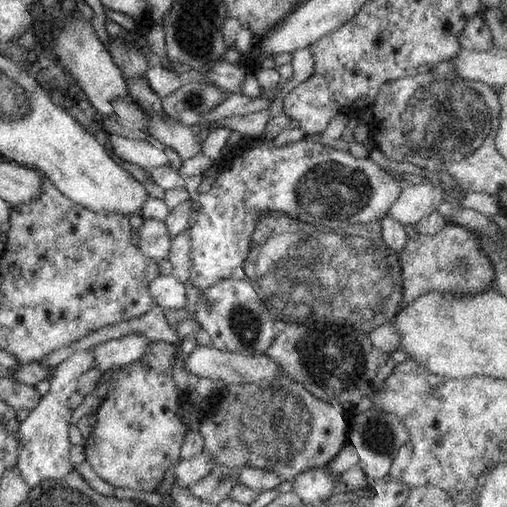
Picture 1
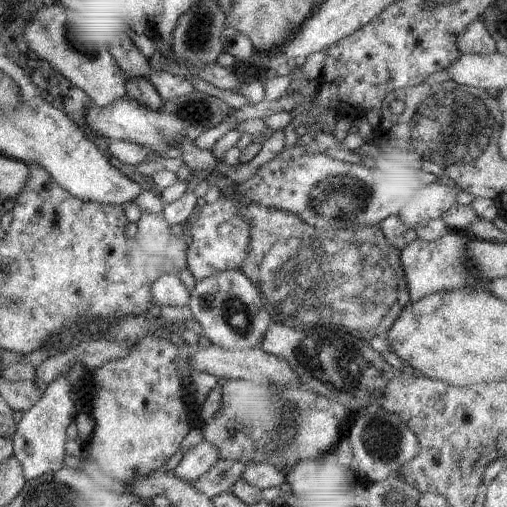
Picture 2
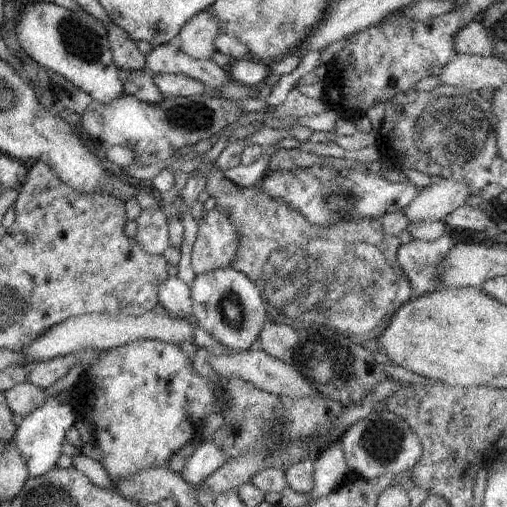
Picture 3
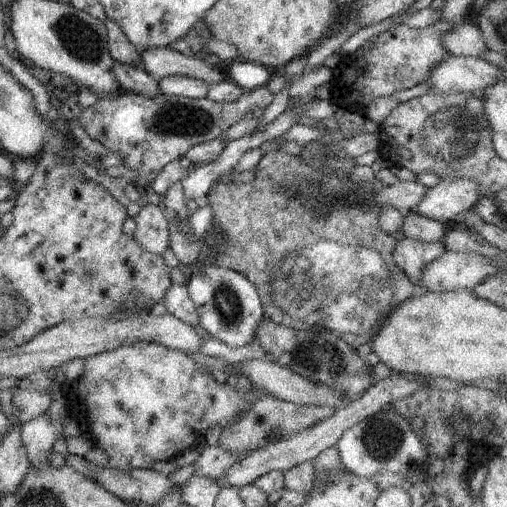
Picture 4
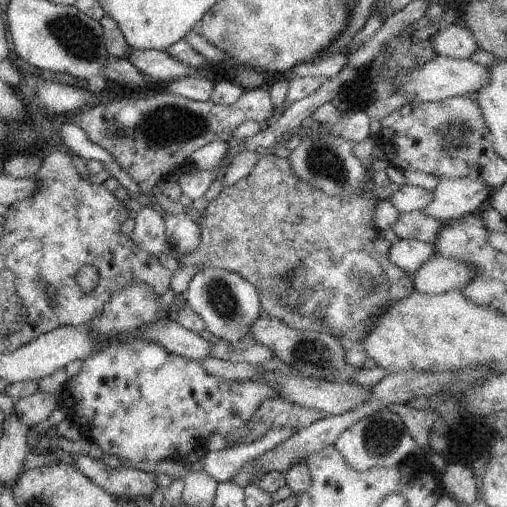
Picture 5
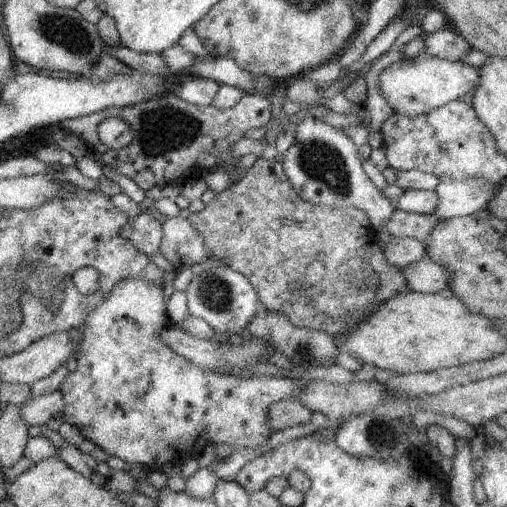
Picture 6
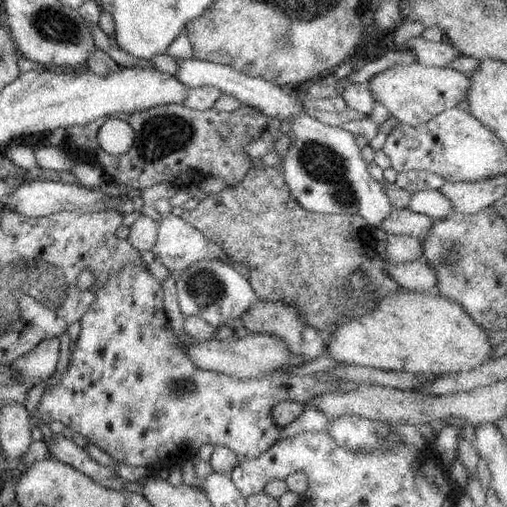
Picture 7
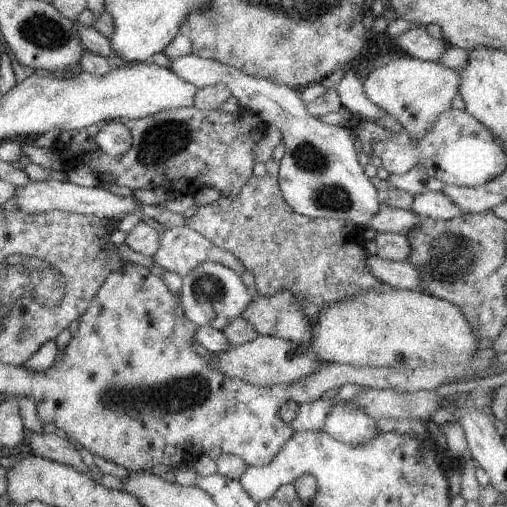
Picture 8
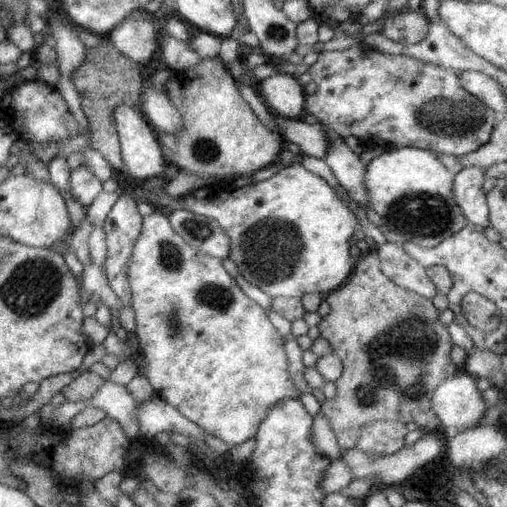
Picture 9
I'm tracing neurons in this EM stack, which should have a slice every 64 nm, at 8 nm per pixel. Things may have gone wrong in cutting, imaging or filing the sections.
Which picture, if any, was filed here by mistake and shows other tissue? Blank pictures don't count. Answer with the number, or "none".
9

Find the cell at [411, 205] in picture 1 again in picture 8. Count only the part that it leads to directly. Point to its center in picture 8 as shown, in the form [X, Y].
[470, 200]

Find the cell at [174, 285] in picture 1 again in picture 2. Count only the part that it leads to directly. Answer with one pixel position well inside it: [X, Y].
[169, 291]

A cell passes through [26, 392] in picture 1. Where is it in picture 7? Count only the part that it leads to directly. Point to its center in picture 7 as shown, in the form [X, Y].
[128, 387]

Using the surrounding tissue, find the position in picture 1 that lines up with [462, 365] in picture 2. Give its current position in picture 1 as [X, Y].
[459, 361]

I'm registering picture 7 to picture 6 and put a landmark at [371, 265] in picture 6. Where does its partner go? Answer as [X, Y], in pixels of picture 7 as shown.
[376, 267]

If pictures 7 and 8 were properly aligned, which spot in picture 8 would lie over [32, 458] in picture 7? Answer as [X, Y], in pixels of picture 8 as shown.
[27, 458]

